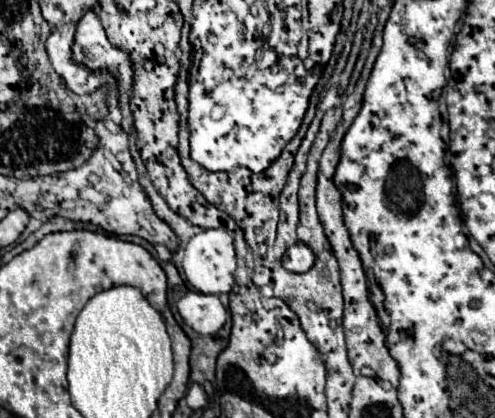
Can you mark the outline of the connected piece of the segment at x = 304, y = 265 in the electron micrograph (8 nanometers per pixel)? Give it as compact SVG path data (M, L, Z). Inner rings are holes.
M297 242L295 246L287 248L281 262L283 262L283 268L289 272L307 272L315 262L315 254L311 252L309 246Z

